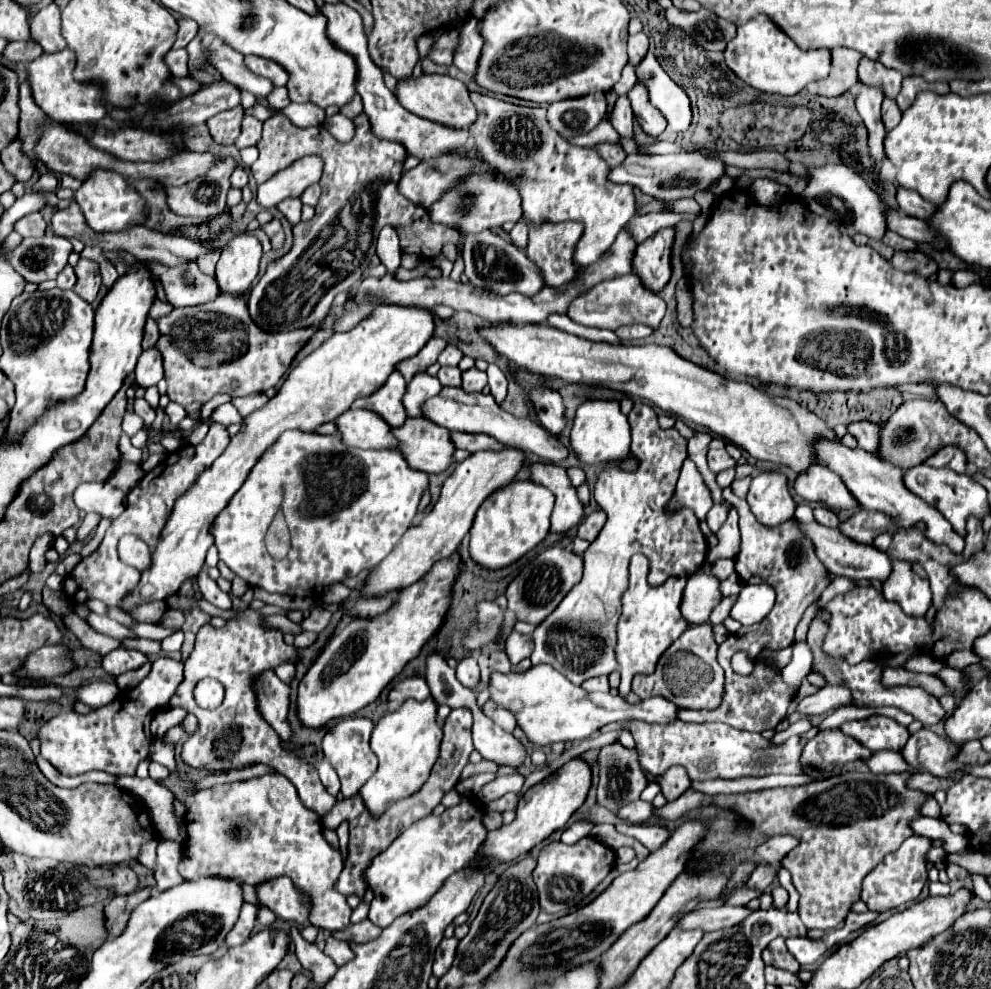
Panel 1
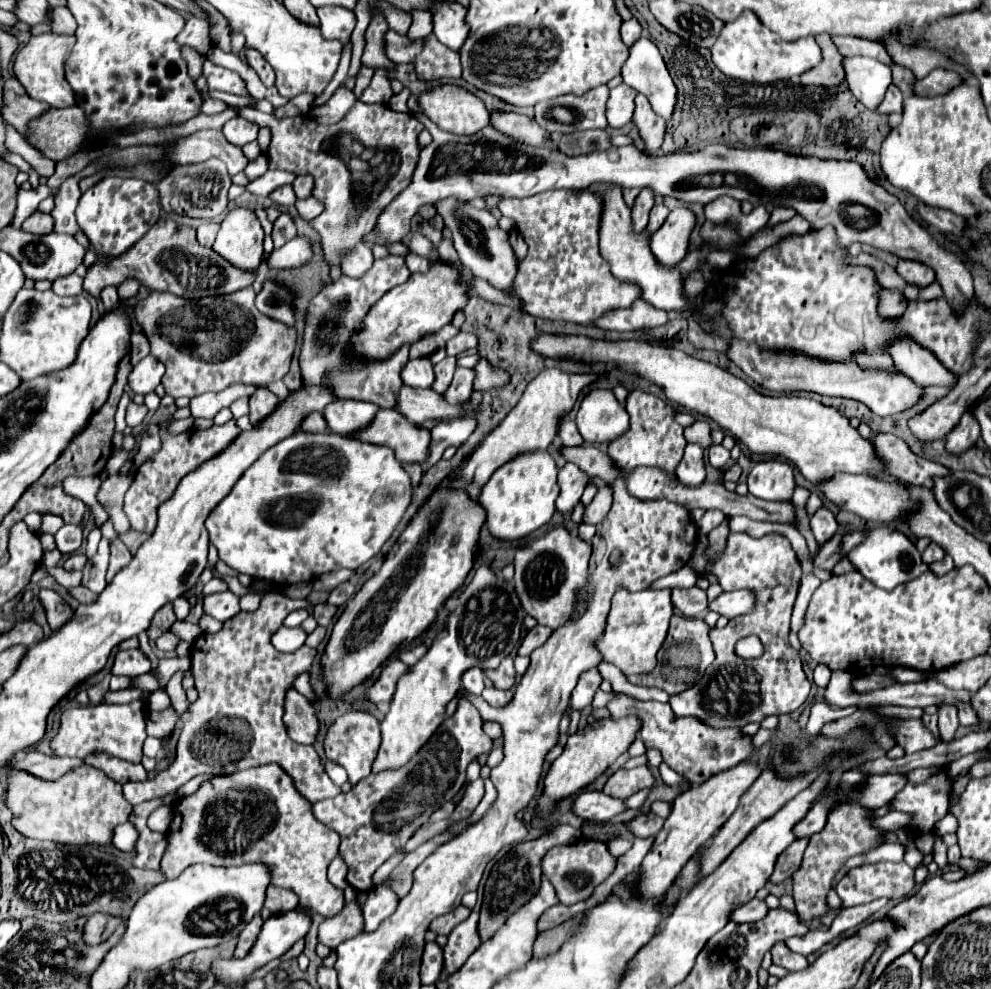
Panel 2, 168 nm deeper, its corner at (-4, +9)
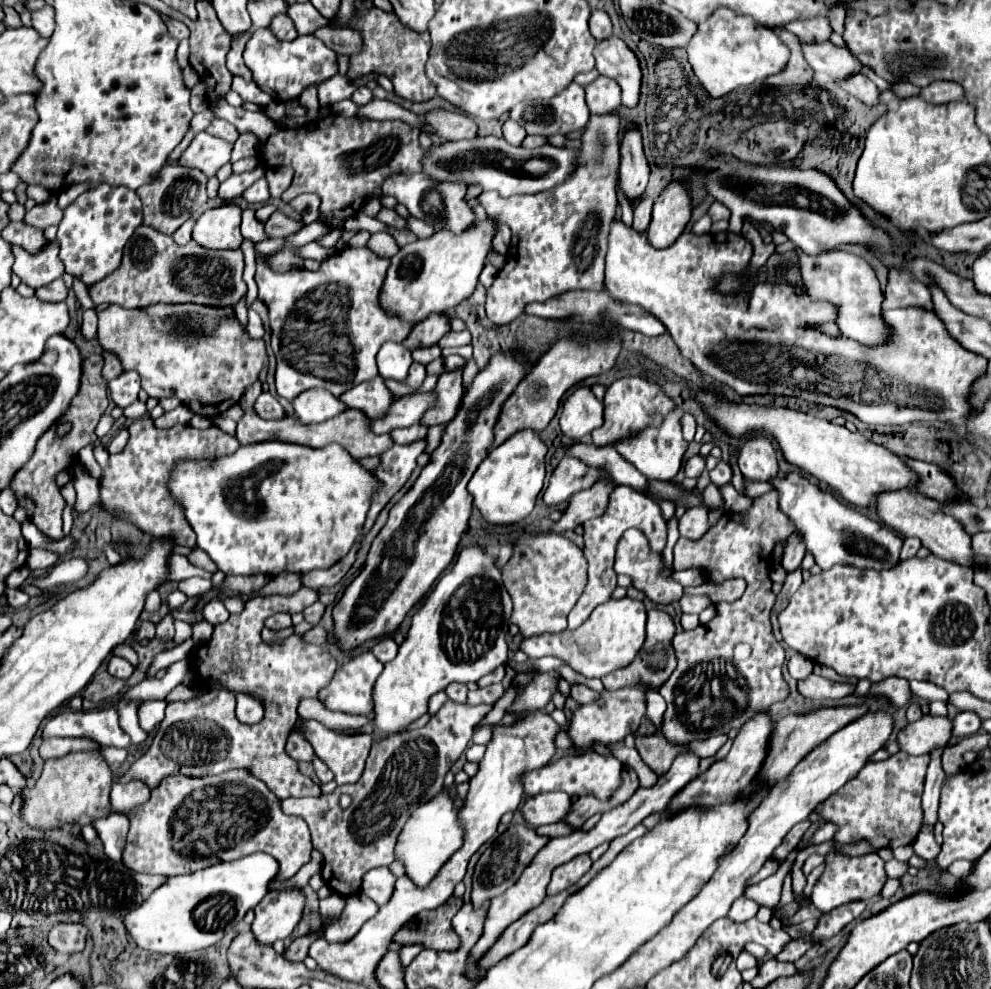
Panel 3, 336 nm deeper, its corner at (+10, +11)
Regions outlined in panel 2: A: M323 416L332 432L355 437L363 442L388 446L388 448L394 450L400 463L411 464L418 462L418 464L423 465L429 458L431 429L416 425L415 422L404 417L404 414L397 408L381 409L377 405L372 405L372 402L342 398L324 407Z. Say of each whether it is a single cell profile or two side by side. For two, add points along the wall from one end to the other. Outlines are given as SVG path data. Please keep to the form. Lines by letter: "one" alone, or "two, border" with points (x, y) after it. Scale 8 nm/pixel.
A: two, border (381, 409), (372, 418), (372, 421), (355, 436)

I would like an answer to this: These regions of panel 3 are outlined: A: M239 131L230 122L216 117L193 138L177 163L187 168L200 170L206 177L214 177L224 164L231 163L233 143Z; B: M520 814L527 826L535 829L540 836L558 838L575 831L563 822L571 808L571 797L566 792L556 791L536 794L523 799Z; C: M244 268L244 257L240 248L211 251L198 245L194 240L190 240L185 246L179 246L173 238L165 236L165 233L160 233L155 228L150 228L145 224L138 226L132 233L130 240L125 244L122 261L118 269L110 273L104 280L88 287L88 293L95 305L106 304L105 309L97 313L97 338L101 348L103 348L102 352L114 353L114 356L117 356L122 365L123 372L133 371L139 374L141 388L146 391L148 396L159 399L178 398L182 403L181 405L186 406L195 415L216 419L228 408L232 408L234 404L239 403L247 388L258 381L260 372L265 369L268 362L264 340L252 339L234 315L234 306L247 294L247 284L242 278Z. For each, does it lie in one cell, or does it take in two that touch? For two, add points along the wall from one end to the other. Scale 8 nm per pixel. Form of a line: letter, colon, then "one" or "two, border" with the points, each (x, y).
A: two, border (205, 130), (215, 137), (232, 143)
B: two, border (562, 820), (539, 825), (535, 829)
C: two, border (106, 306), (115, 303), (126, 308), (136, 308), (158, 302), (191, 302), (233, 309)

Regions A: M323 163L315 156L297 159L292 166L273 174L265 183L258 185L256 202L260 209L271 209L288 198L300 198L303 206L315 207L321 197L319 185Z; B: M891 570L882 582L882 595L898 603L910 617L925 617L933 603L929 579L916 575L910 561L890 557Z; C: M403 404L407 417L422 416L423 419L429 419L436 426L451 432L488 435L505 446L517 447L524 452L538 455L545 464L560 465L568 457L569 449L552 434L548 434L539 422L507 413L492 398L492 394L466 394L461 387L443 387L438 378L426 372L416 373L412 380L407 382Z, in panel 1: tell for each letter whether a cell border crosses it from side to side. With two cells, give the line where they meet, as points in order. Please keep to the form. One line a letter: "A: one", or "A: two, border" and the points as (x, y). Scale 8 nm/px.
A: two, border (318, 184), (316, 182), (310, 183), (299, 194), (299, 197)
B: one
C: two, border (443, 388), (433, 396), (428, 397), (420, 405), (421, 415)

